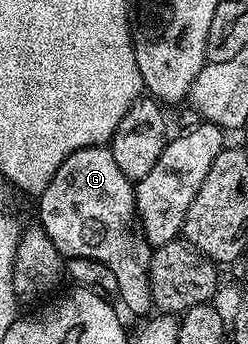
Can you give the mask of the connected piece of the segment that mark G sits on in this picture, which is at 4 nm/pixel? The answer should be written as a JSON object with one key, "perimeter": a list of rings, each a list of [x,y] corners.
{"perimeter":[[[94,145],[73,151],[73,155],[57,167],[53,179],[49,179],[49,187],[38,194],[37,201],[38,224],[64,258],[80,257],[105,263],[105,267],[113,271],[113,279],[117,279],[117,297],[123,300],[122,308],[131,313],[152,312],[150,259],[153,247],[137,224],[134,184],[121,175],[121,167],[117,167],[110,148]]]}

